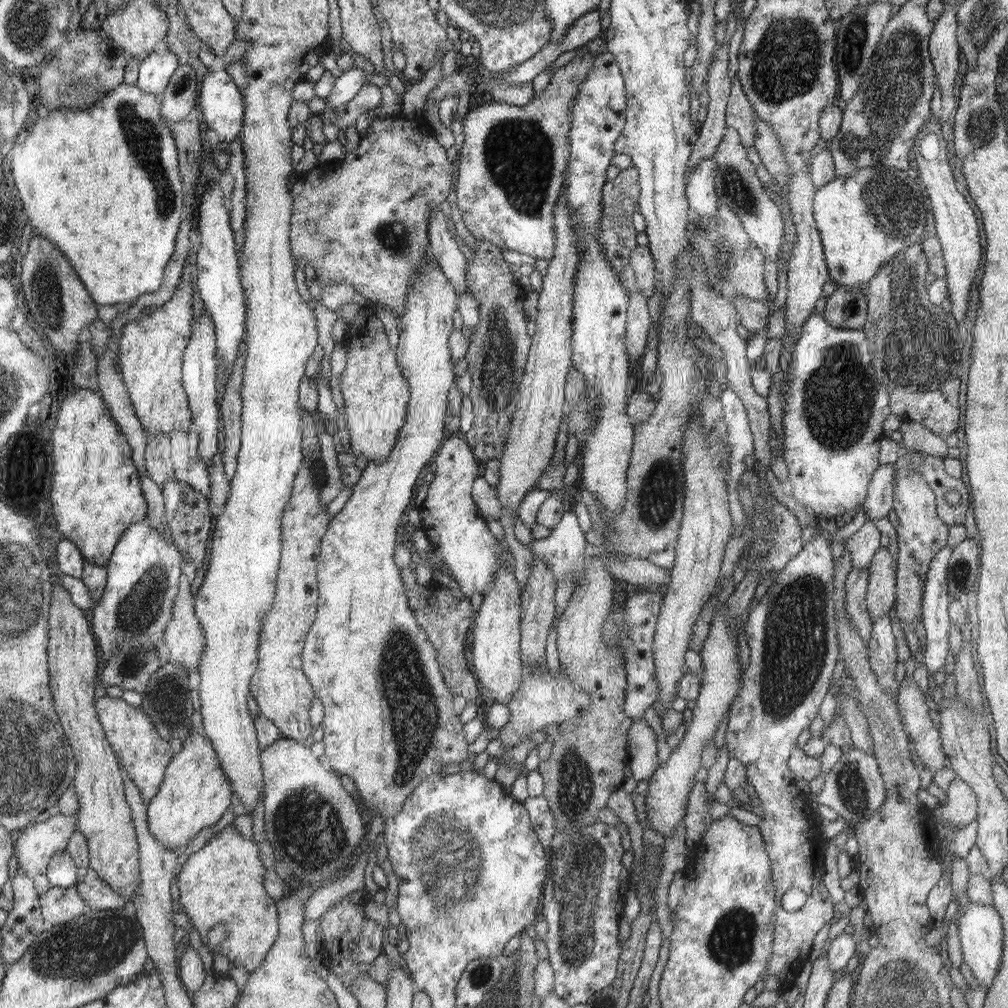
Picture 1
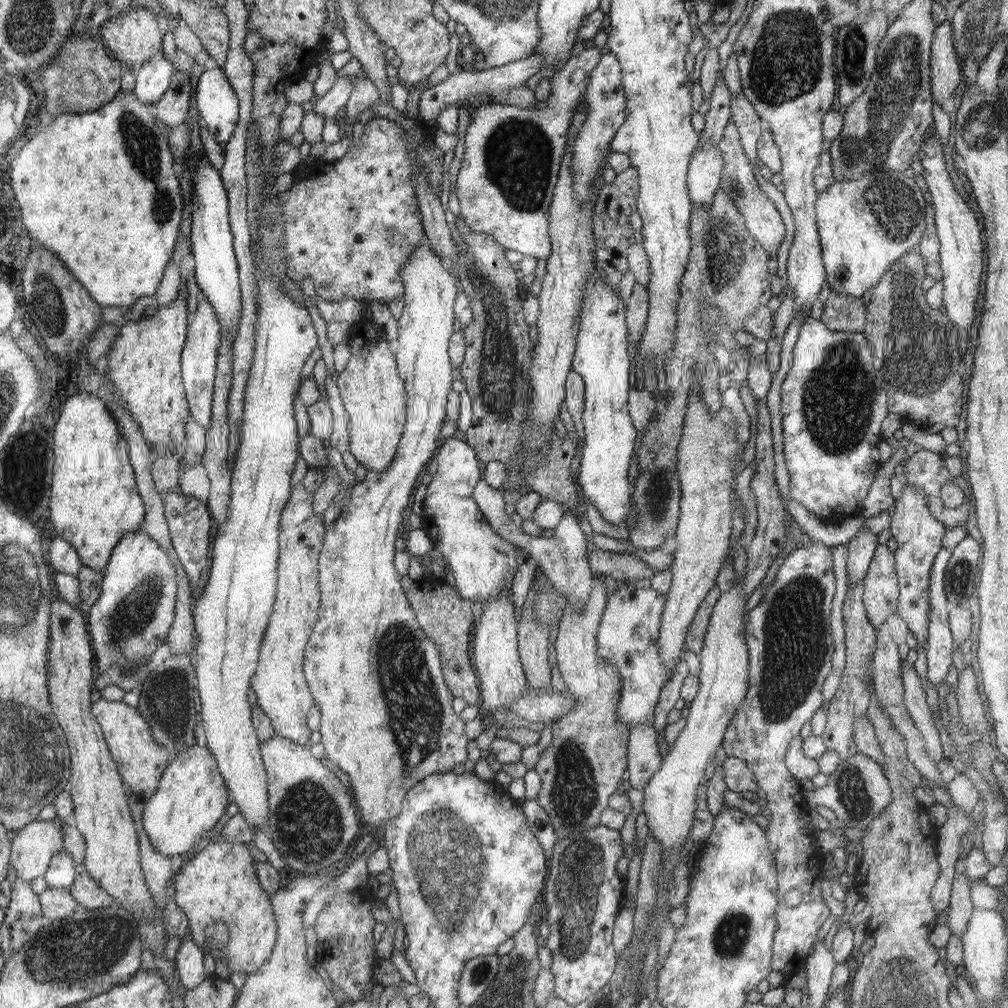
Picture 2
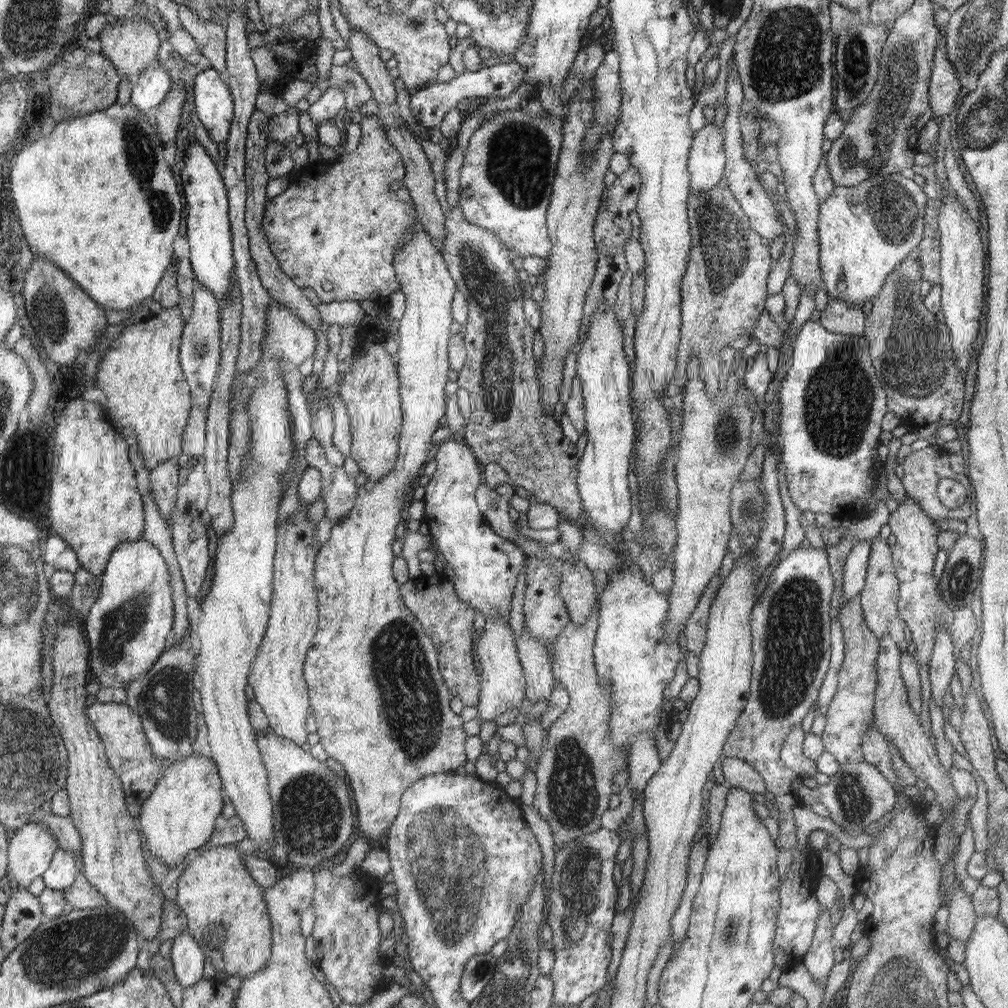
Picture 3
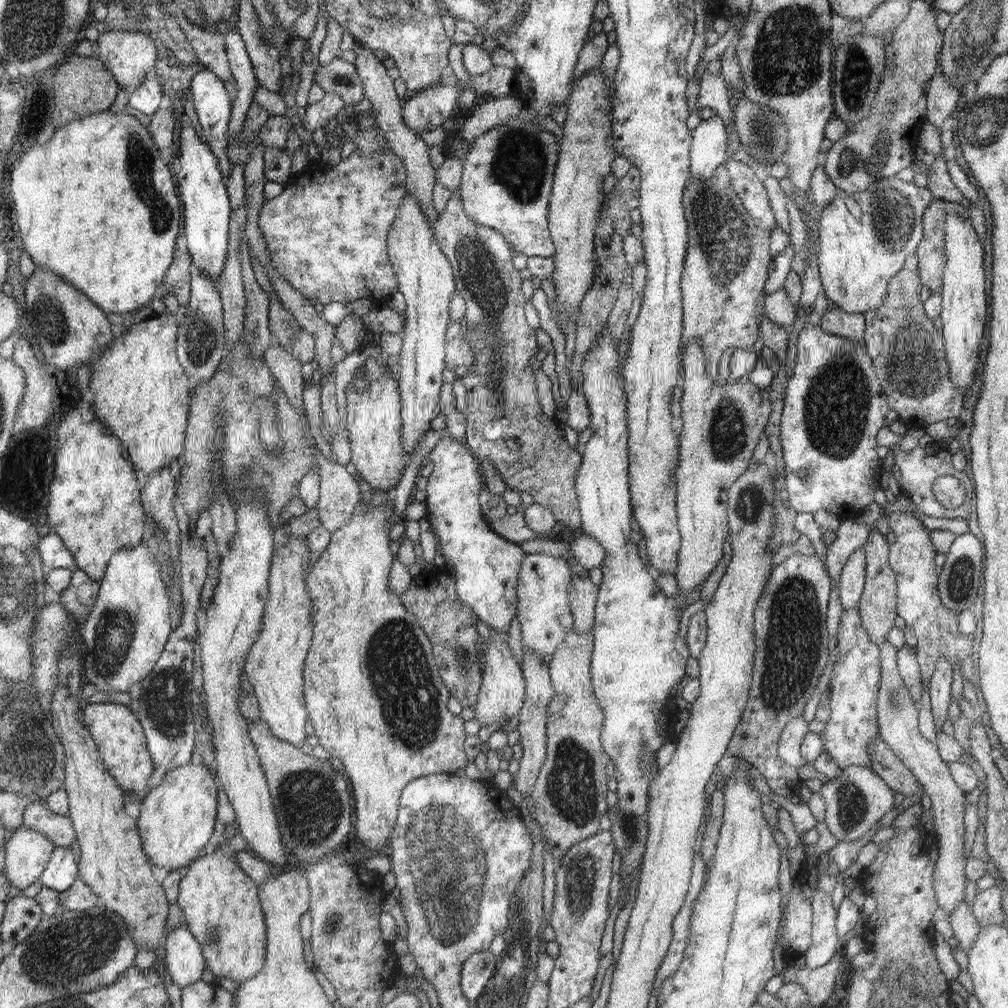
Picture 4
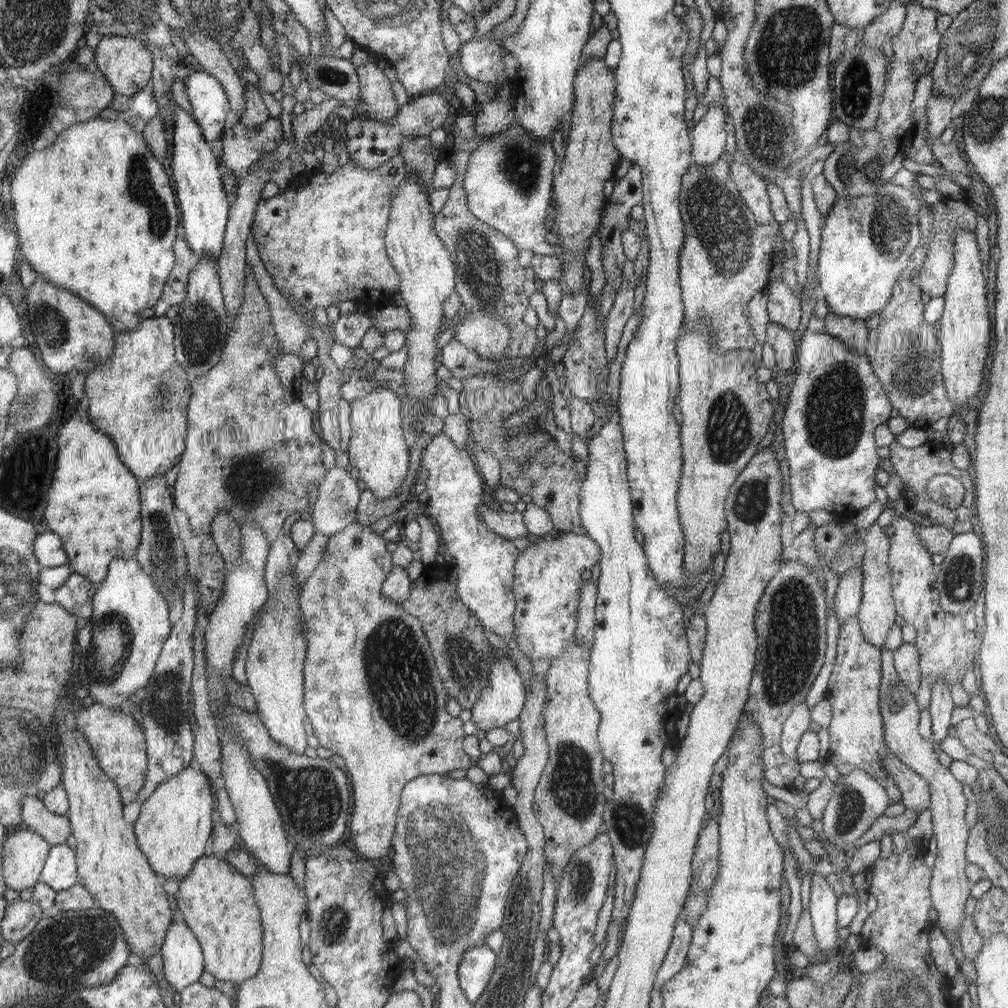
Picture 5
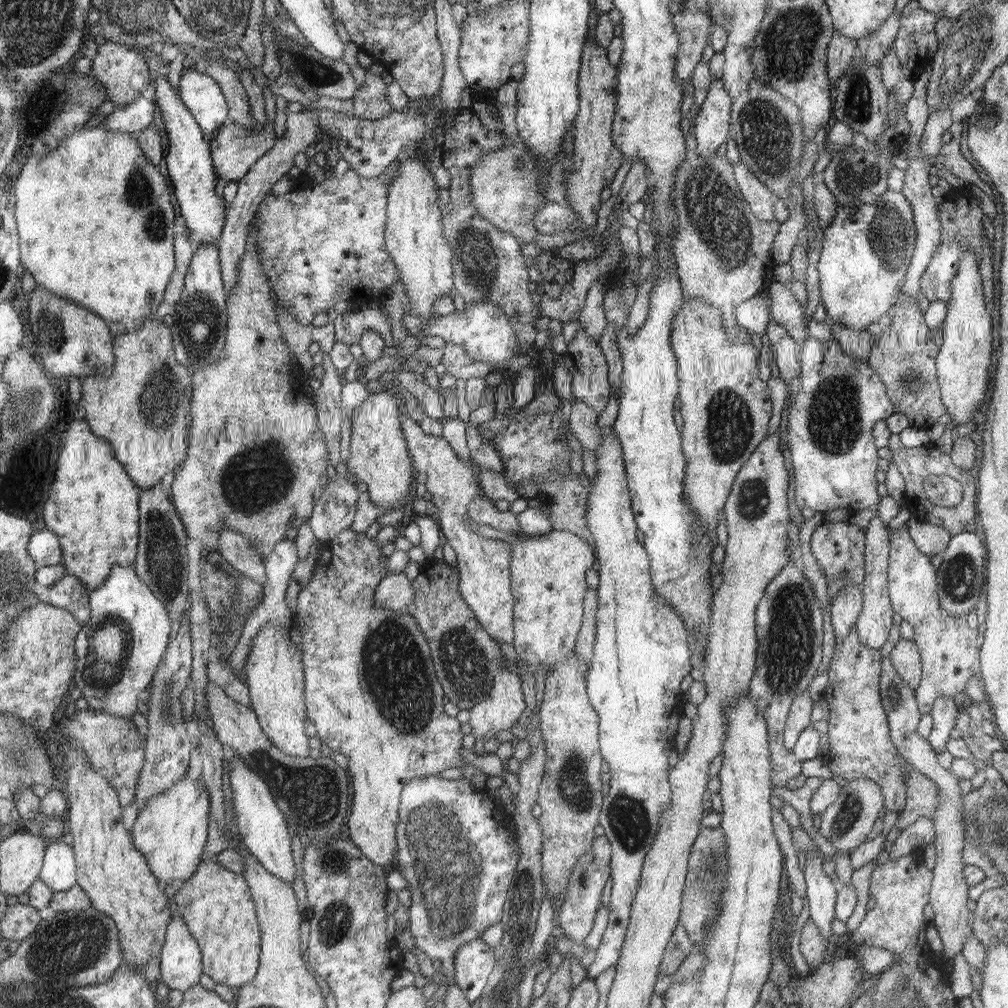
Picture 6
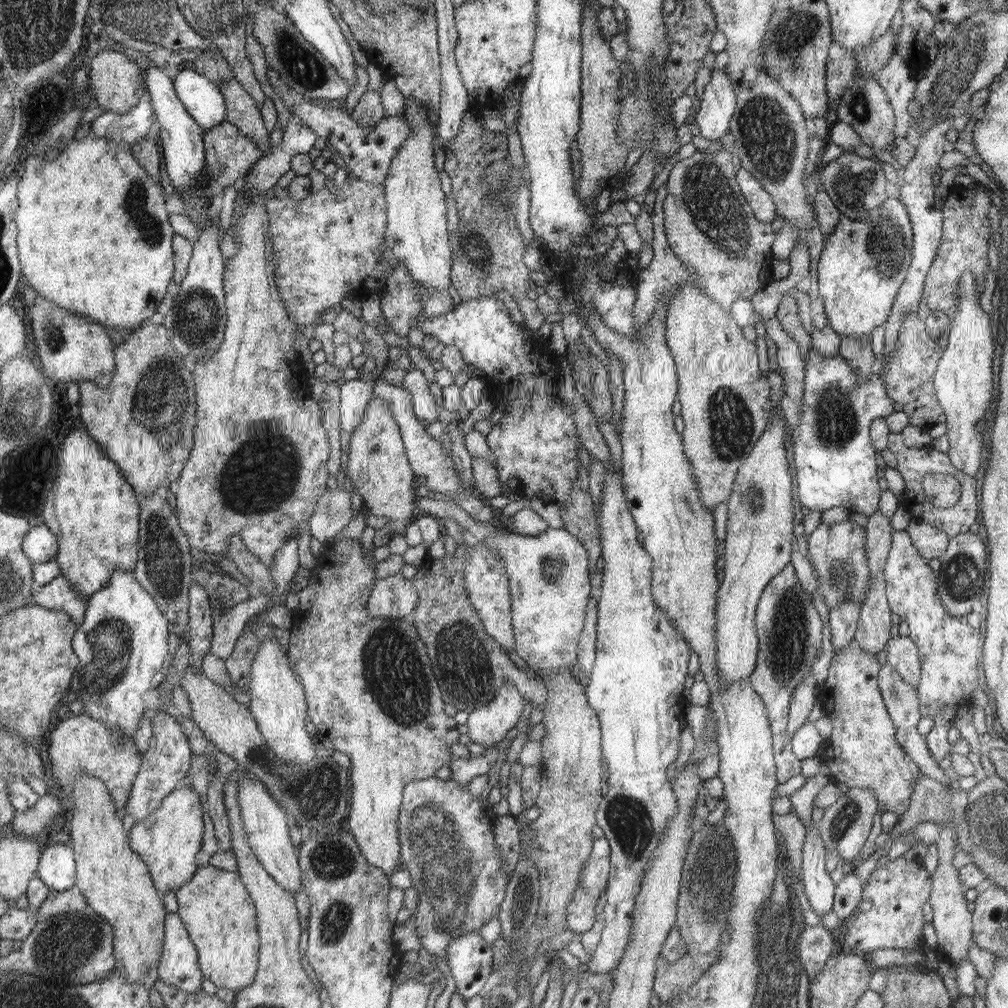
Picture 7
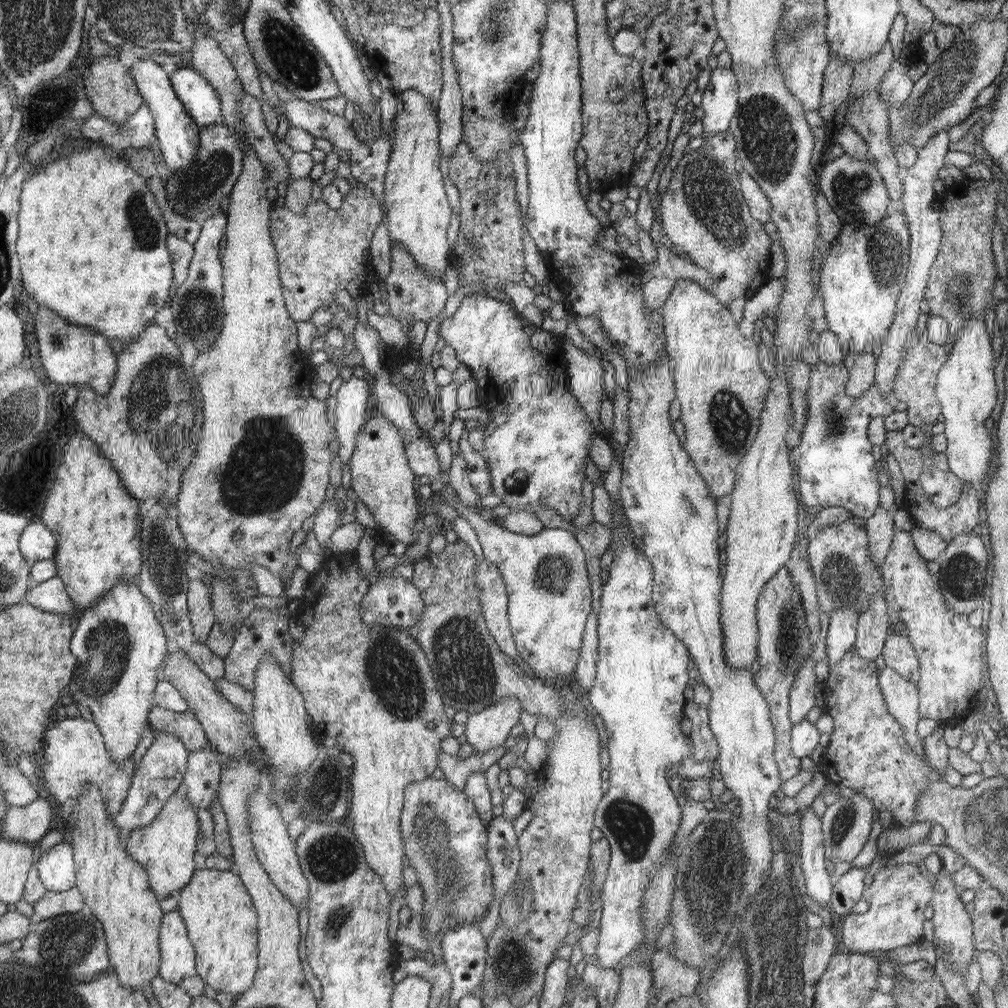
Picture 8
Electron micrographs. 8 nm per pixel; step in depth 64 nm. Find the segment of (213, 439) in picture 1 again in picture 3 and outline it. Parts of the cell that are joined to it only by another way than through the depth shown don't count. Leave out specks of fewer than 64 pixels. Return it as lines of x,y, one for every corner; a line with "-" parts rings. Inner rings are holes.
197,279
194,280
194,308
184,325
183,338
180,338
179,361
182,363
183,373
186,375
191,386
191,400
194,402
195,409
206,412
211,403
213,384
218,376
218,365
222,348
220,348
221,338
221,306
216,300
216,296
202,286

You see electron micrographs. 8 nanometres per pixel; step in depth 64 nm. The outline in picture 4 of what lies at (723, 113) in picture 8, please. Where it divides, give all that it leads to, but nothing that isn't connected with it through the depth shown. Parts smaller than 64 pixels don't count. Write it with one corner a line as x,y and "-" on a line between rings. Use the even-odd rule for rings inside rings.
713,113
694,129
691,146
692,176
699,182
711,180
718,166
727,160
727,128
722,118

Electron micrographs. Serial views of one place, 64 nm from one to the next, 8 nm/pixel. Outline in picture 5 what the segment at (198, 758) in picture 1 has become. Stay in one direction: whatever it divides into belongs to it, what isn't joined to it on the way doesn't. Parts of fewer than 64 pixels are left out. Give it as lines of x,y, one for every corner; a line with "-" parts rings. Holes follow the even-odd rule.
188,766
152,792
136,820
136,838
156,873
167,879
184,878
192,872
194,864
205,856
206,842
212,834
212,810
214,794
208,775
201,769

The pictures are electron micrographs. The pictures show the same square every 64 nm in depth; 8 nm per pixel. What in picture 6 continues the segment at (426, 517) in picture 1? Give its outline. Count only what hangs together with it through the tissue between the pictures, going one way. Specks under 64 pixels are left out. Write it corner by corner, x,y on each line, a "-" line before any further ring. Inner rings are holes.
407,416
402,420
404,435
408,439
408,448
411,450
412,465
416,467
417,474
426,472
426,488
432,495
432,502
436,505
436,513
431,515
439,524
443,541
448,542
457,554
458,566
460,566
460,594
467,601
467,604
475,614
479,621
484,625
484,630
492,635
500,642
511,643
513,641
515,632
513,629
513,608
514,597
511,593
510,580
510,560
512,560
512,545
510,543
494,539
480,537
468,523
468,504
480,496
480,486
478,486
478,478
472,470
472,466
468,461
463,461
460,455
453,450
451,443
443,436
432,436
425,434
422,428
416,423
414,419

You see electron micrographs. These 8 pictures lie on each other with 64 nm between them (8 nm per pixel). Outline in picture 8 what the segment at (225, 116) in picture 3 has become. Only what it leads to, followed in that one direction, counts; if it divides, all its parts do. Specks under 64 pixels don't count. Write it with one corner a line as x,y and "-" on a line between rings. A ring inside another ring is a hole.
178,68
171,76
175,93
188,113
200,127
212,126
222,121
223,111
220,97
200,72
190,68

